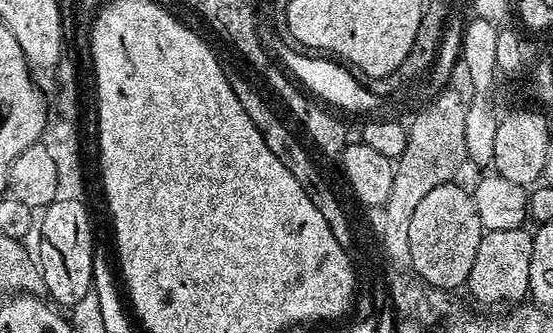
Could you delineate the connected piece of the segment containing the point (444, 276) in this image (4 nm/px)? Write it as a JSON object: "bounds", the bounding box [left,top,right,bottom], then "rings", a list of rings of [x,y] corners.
{"bounds":[410,184,483,291],"rings":[[[446,184],[432,188],[415,209],[410,230],[412,269],[429,286],[450,291],[456,291],[457,286],[464,287],[468,283],[475,248],[479,248],[483,233],[472,197],[454,186]]]}

